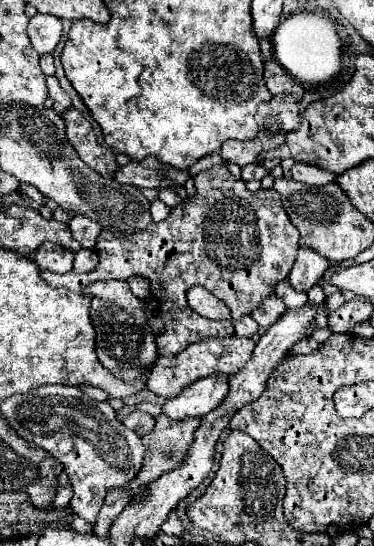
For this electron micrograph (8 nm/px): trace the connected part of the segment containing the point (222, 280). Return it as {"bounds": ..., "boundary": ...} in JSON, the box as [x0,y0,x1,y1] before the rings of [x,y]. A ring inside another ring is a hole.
{"bounds":[41,165,299,355],"boundary":[[[217,165],[213,169],[201,171],[195,175],[195,197],[189,197],[181,201],[177,207],[171,209],[171,215],[165,221],[151,223],[145,231],[135,233],[131,237],[115,237],[113,233],[101,231],[95,243],[95,251],[99,255],[99,265],[91,273],[67,273],[57,275],[49,271],[41,271],[43,279],[51,287],[67,287],[75,293],[83,291],[89,283],[95,281],[107,281],[107,279],[129,279],[131,275],[141,275],[149,279],[151,285],[151,297],[157,301],[157,313],[163,321],[163,331],[157,337],[159,355],[177,355],[187,345],[195,343],[199,337],[227,337],[233,333],[233,323],[239,321],[243,315],[251,313],[255,307],[259,307],[267,297],[275,293],[275,285],[287,277],[287,273],[293,267],[293,261],[299,251],[299,231],[289,221],[281,195],[275,189],[259,189],[257,193],[249,193],[245,189],[243,179],[235,179],[225,165]],[[195,285],[205,287],[211,291],[219,301],[223,301],[229,311],[231,319],[225,321],[211,321],[195,313],[187,303],[187,291]]]}

